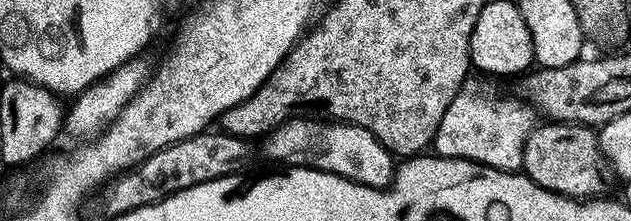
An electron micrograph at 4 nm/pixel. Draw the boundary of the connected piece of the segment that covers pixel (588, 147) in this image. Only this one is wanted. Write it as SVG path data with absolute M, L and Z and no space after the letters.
M544 121L544 124L533 126L530 137L524 146L523 174L539 185L542 189L553 191L559 195L565 195L568 199L594 199L609 194L608 186L614 180L612 166L608 164L608 158L602 153L597 132L591 127L585 127L582 123L557 123Z

